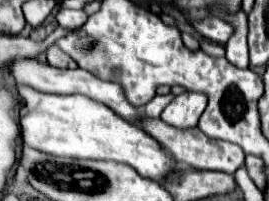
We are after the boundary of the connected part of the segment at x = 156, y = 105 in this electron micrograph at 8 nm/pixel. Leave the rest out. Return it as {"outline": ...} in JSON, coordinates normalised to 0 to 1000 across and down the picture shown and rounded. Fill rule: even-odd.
{"outline":[[[576,473],[532,542],[539,542],[539,572],[554,572],[554,582],[591,582],[599,572],[599,552],[613,542],[613,522],[628,512],[628,493],[643,493],[643,473]]]}

